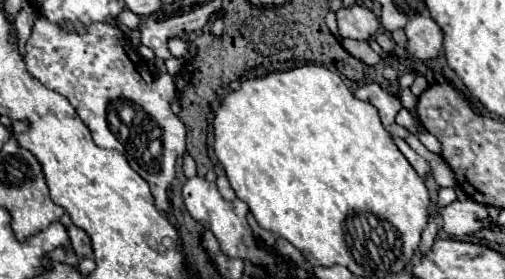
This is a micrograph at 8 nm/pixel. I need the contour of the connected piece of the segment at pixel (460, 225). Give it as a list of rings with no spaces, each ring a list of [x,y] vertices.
[[[466,200],[466,202],[452,202],[446,208],[442,208],[440,212],[444,224],[442,224],[442,232],[446,232],[448,236],[460,238],[474,234],[476,230],[484,228],[484,222],[480,222],[482,218],[488,218],[488,210],[484,204],[478,204],[474,200]]]

